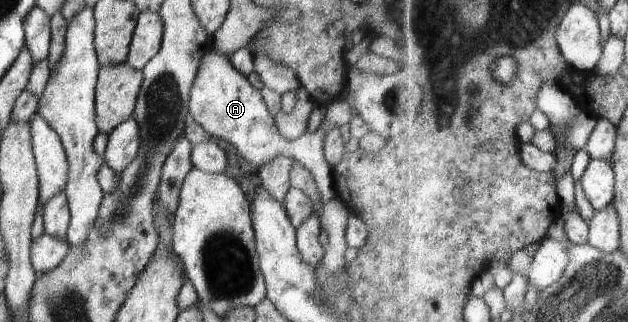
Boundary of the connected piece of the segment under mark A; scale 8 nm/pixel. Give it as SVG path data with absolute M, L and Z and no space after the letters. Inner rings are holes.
M210 45L194 77L187 111L206 133L209 133L211 137L232 143L238 154L246 161L250 161L254 167L270 165L280 155L292 157L312 173L322 201L337 198L332 166L326 161L322 143L324 143L324 135L328 127L342 127L352 121L354 113L346 101L337 100L327 106L324 121L314 133L307 133L303 139L288 141L276 129L275 117L272 117L270 111L266 109L261 92L256 91L248 83L247 76L232 67L228 56L216 53L216 49Z

